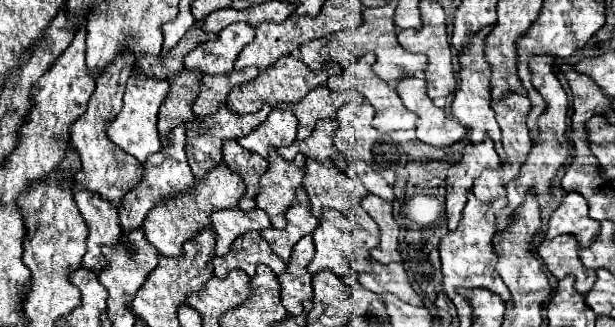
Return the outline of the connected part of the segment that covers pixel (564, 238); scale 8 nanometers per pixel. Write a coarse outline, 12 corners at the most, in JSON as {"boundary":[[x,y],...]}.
{"boundary":[[574,236],[542,240],[536,254],[556,280],[576,276],[578,294],[588,294],[596,272],[578,258]]}

